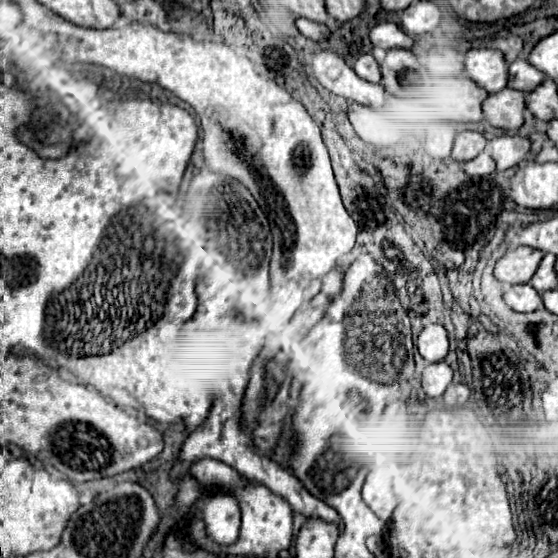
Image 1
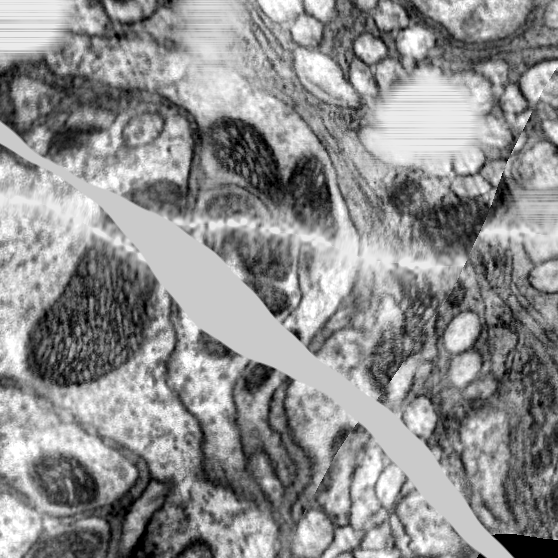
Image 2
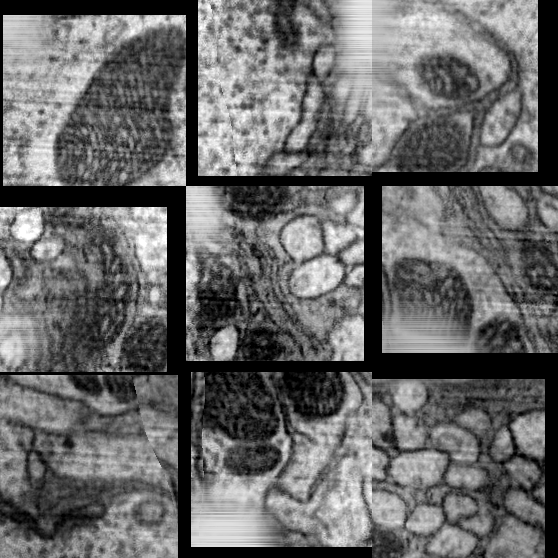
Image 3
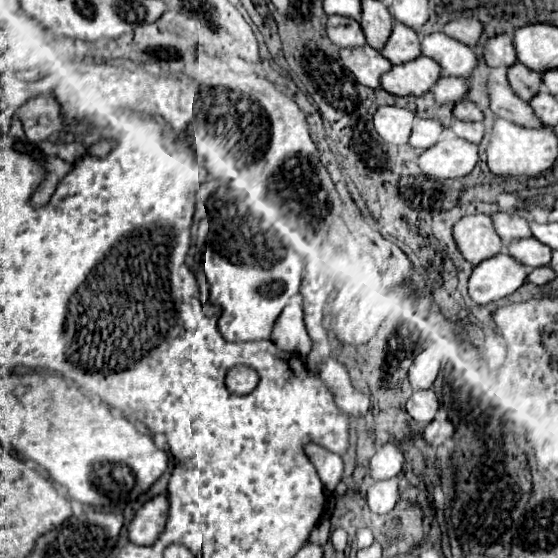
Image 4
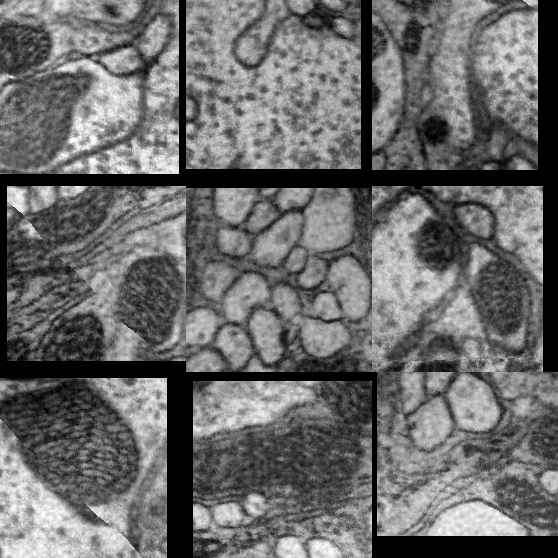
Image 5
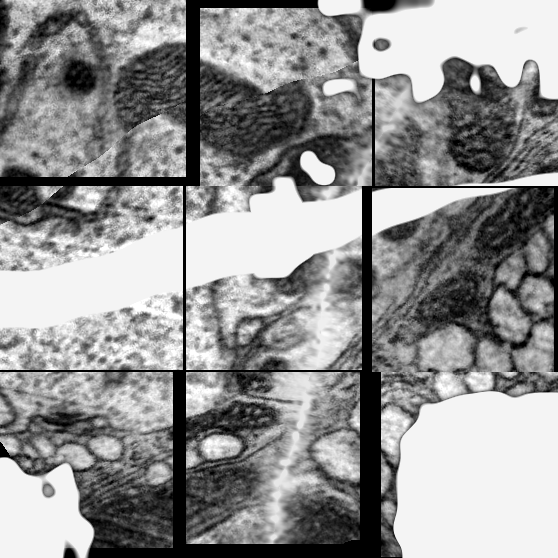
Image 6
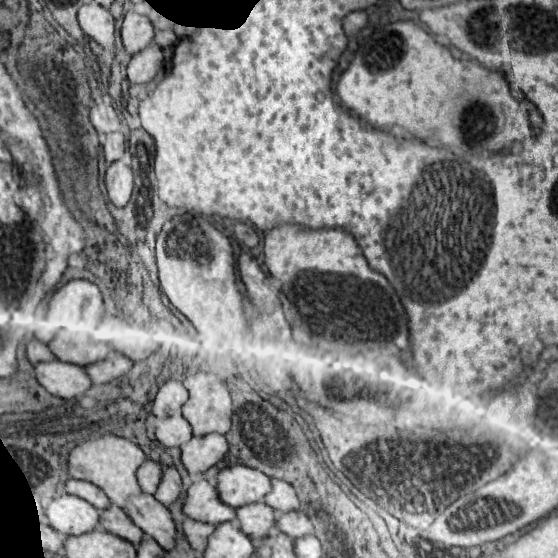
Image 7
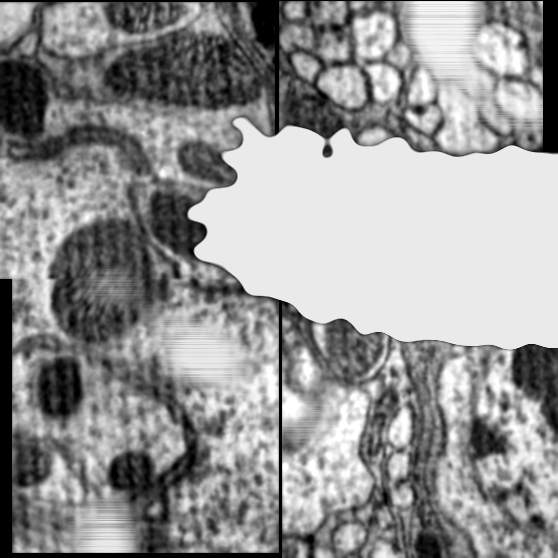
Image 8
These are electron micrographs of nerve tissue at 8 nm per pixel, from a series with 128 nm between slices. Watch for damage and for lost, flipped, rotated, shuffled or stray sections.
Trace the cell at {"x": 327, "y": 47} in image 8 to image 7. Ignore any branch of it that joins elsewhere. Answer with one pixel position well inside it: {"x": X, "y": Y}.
{"x": 256, "y": 519}

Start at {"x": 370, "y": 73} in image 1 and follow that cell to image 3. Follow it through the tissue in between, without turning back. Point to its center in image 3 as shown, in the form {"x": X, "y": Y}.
{"x": 552, "y": 211}

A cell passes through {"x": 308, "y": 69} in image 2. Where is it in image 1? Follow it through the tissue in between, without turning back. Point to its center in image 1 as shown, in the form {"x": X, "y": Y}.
{"x": 330, "y": 71}

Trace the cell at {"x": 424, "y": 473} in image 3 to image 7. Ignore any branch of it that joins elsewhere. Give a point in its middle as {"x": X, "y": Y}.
{"x": 241, "y": 484}

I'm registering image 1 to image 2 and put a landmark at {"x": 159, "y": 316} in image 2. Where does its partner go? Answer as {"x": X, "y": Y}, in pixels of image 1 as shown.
{"x": 187, "y": 284}

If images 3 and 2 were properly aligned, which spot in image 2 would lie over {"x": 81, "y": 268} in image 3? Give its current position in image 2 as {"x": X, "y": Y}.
{"x": 502, "y": 424}

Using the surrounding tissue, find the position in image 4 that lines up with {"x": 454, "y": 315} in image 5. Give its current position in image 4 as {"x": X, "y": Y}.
{"x": 49, "y": 501}

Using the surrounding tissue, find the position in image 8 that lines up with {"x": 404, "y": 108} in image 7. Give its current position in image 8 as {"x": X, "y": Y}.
{"x": 122, "y": 406}

